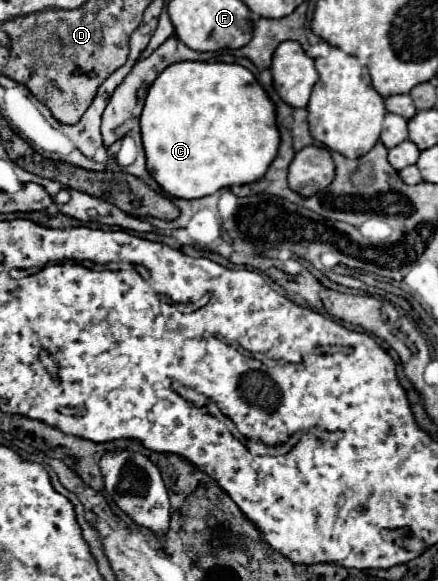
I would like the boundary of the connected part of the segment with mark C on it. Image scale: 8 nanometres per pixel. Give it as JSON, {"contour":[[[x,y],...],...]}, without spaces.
{"contour":[[[181,61],[169,65],[147,93],[141,113],[141,133],[147,153],[147,171],[169,195],[181,199],[199,199],[223,187],[259,181],[275,159],[281,143],[275,103],[253,73],[237,63]]]}

